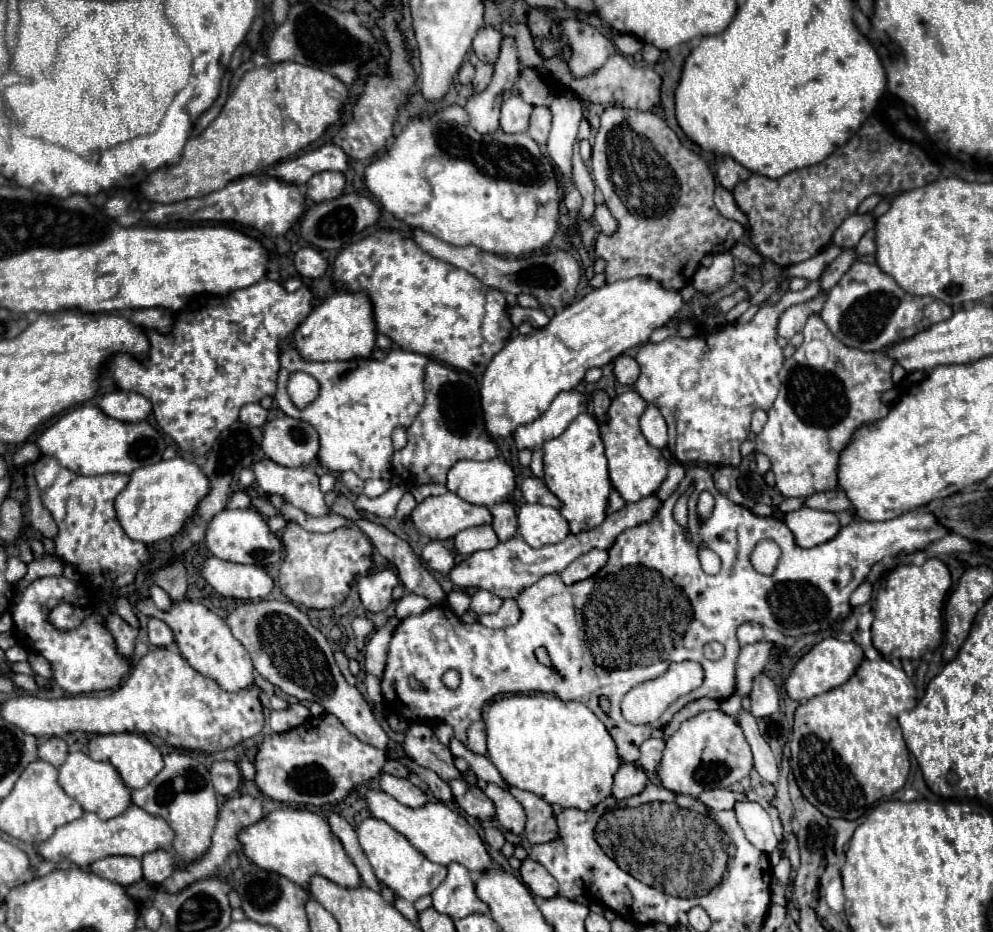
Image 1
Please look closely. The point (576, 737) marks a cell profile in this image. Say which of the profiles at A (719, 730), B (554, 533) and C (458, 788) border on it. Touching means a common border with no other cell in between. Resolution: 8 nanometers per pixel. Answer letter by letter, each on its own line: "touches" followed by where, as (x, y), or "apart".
A: apart
B: apart
C: apart

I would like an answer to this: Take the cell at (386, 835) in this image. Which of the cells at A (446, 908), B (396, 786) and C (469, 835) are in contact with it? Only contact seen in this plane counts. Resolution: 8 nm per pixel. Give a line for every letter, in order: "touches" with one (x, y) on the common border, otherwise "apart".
A: touches (442, 881)
B: apart
C: touches (407, 839)

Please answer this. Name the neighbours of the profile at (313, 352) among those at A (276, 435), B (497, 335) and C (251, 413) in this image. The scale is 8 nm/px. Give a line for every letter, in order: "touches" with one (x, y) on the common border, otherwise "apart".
A: apart
B: touches (370, 300)
C: apart

